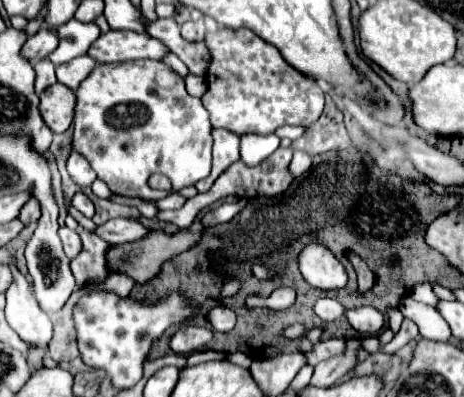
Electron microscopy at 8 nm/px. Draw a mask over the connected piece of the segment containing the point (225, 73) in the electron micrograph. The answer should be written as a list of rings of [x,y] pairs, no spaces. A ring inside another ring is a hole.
[[[221,28],[217,34],[207,34],[205,42],[211,52],[211,66],[207,70],[207,92],[203,94],[203,106],[211,116],[213,128],[227,128],[239,136],[243,134],[271,134],[279,126],[311,126],[323,112],[325,94],[319,84],[293,66],[289,66],[273,44],[265,44],[251,30],[229,30]]]

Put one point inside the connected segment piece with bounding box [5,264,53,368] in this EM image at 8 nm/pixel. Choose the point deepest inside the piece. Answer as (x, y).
(22, 312)

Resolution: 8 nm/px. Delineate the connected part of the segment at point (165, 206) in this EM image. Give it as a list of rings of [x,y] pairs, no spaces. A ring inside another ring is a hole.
[[[171,194],[163,200],[155,201],[155,204],[159,206],[159,210],[175,210],[175,208],[181,208],[185,204],[185,198],[181,194]]]

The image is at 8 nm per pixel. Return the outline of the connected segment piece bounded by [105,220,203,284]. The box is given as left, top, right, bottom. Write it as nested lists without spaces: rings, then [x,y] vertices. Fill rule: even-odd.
[[[197,220],[197,222],[193,222],[191,228],[185,228],[179,234],[173,234],[173,236],[167,236],[161,230],[153,230],[143,240],[127,242],[127,244],[121,244],[121,246],[109,246],[107,256],[105,256],[107,258],[107,268],[109,268],[109,272],[117,272],[117,274],[125,274],[125,276],[133,278],[135,284],[145,284],[147,280],[151,280],[161,270],[161,264],[165,260],[169,260],[171,256],[181,254],[187,248],[191,248],[199,240],[201,230],[203,230],[203,224],[201,224],[201,220]]]

